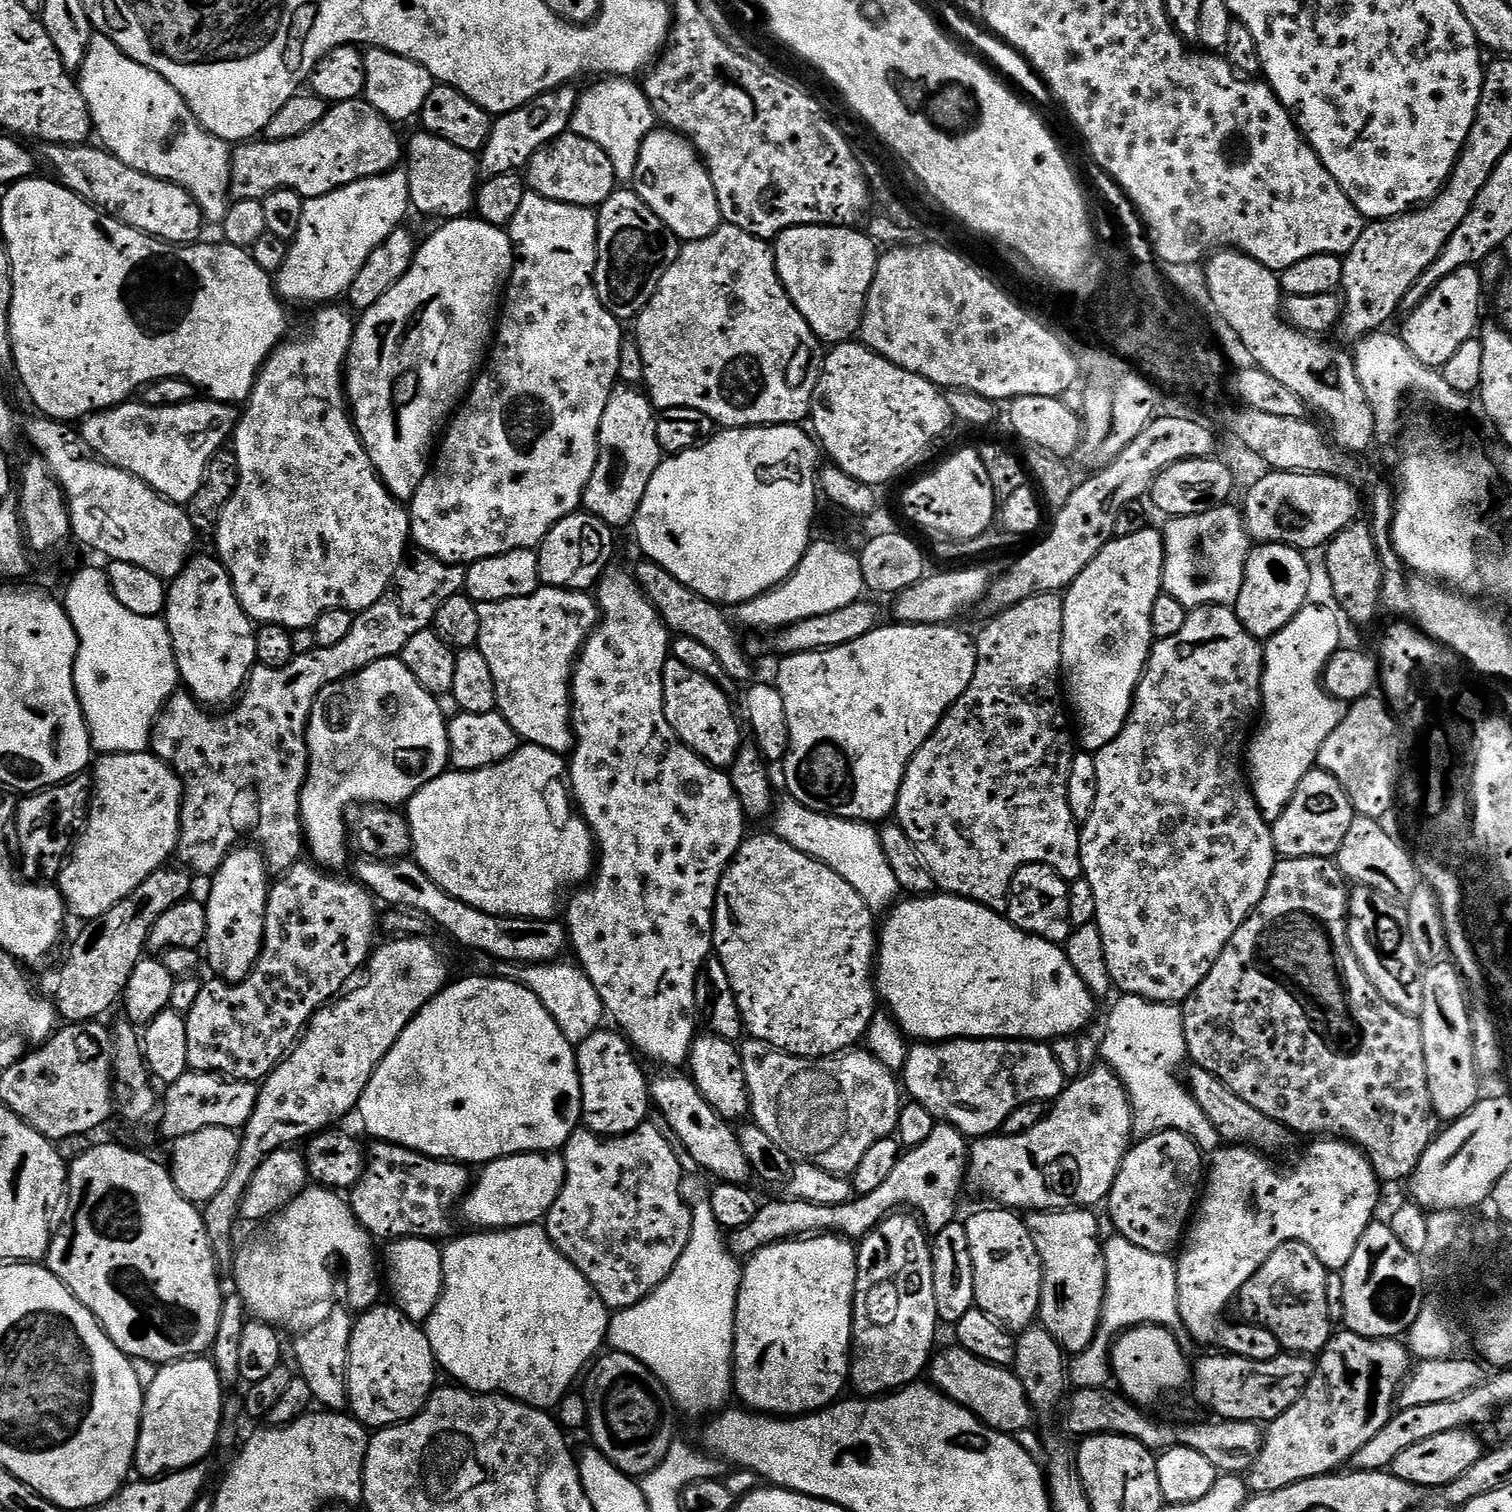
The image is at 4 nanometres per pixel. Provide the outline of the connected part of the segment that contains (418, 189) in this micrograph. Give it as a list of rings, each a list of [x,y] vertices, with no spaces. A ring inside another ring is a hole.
[[[417,130],[406,140],[406,171],[410,186],[410,204],[424,216],[441,216],[447,222],[464,218],[473,211],[478,187],[478,160],[475,155],[434,134]]]

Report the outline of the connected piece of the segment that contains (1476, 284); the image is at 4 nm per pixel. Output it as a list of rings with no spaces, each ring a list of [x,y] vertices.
[[[1475,267],[1463,268],[1438,282],[1434,290],[1418,305],[1413,312],[1407,313],[1403,318],[1404,332],[1402,339],[1422,362],[1431,368],[1443,369],[1446,362],[1456,351],[1462,342],[1473,339],[1481,327],[1480,320],[1480,284],[1482,285],[1482,276]]]

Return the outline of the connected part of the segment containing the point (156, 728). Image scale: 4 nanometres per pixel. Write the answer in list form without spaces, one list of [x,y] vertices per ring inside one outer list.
[[[421,550],[417,551],[416,554],[417,556],[413,560],[411,557],[407,562],[401,564],[400,569],[396,571],[394,578],[390,582],[388,593],[381,600],[374,602],[374,606],[370,606],[365,612],[357,612],[353,615],[350,634],[342,642],[338,642],[338,646],[333,648],[317,647],[310,654],[295,655],[290,663],[281,668],[271,668],[270,666],[257,664],[252,669],[252,675],[248,677],[248,683],[245,684],[238,703],[231,710],[225,711],[221,715],[225,715],[221,720],[215,720],[212,717],[215,715],[205,711],[187,691],[177,691],[176,695],[169,698],[168,703],[164,705],[164,709],[157,716],[156,723],[152,725],[152,743],[150,748],[162,763],[171,766],[180,775],[180,780],[184,783],[184,805],[180,808],[180,841],[176,843],[175,851],[175,855],[177,857],[180,856],[179,863],[181,865],[187,866],[193,873],[199,874],[201,872],[205,878],[211,877],[222,866],[222,862],[228,857],[228,853],[237,847],[238,842],[243,841],[240,839],[247,832],[256,832],[257,838],[260,839],[258,844],[264,853],[264,860],[268,863],[269,869],[273,873],[283,874],[289,868],[293,868],[295,864],[301,863],[303,856],[300,855],[305,855],[306,841],[304,839],[304,823],[300,821],[300,795],[304,790],[304,783],[308,777],[308,719],[318,694],[326,685],[343,680],[346,676],[353,676],[353,674],[361,672],[366,666],[370,666],[374,662],[399,657],[402,646],[406,646],[406,642],[410,642],[410,638],[414,638],[414,634],[418,634],[427,628],[432,628],[432,623],[438,614],[438,609],[442,606],[442,602],[447,602],[449,598],[454,598],[464,592],[465,569],[461,565],[445,564],[438,557]]]

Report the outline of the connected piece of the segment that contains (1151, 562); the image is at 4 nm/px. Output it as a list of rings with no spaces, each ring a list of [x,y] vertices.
[[[1146,526],[1138,534],[1116,536],[1111,540],[1063,593],[1062,688],[1070,708],[1072,703],[1073,710],[1080,715],[1080,728],[1084,733],[1078,736],[1078,744],[1085,752],[1102,751],[1126,726],[1132,697],[1144,676],[1148,655],[1152,653],[1152,611],[1154,602],[1162,595],[1163,582],[1164,537],[1157,529],[1155,532],[1152,526]]]

